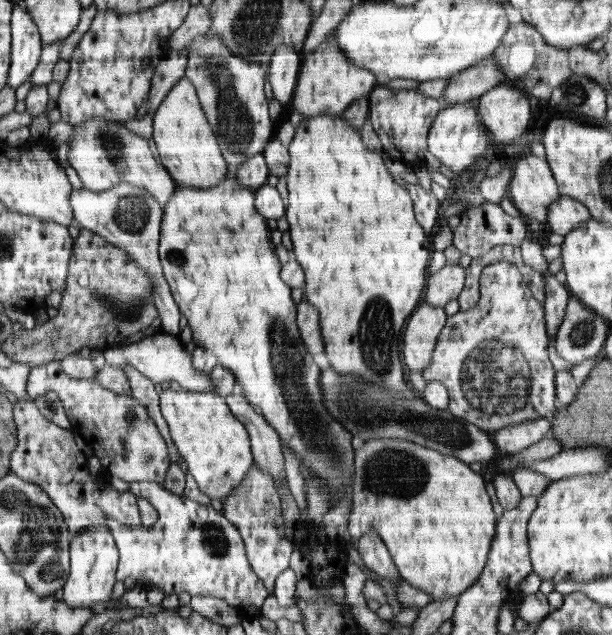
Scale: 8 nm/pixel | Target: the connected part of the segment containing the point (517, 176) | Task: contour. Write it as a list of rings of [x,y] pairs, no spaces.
[[[532,155],[522,157],[512,171],[508,194],[511,202],[526,221],[536,219],[546,224],[550,205],[560,197],[548,161]]]

